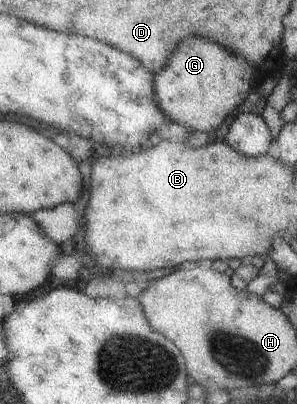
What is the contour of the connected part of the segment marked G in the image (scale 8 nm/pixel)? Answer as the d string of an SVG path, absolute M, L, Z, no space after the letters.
M189 36L183 42L179 42L179 46L173 52L173 56L169 58L169 62L163 68L153 72L155 104L159 106L163 116L167 116L172 123L187 126L191 131L197 130L197 132L209 134L209 132L215 131L219 124L229 117L231 111L245 100L251 90L253 77L254 66L247 60L243 60L239 54L229 54L221 46L217 46L215 42L211 42L207 38Z

